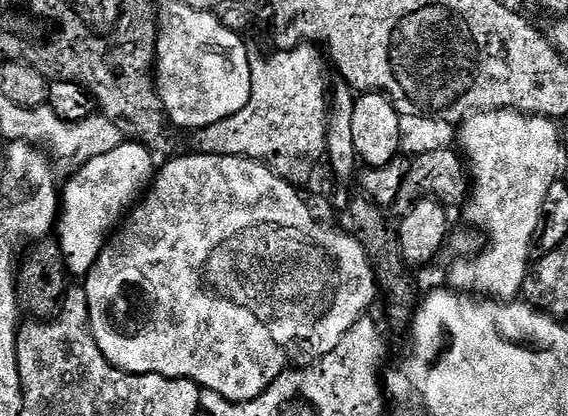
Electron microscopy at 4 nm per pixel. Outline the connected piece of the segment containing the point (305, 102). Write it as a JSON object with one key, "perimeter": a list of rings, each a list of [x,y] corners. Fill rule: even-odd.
{"perimeter":[[[315,45],[272,52],[272,55],[251,55],[251,92],[245,109],[233,113],[233,117],[198,128],[198,150],[202,154],[247,156],[255,137],[271,139],[271,135],[289,135],[289,153],[303,153],[301,161],[307,159],[318,164],[326,156],[329,83],[327,87],[324,52]]]}

